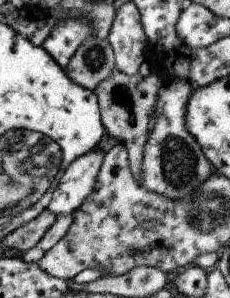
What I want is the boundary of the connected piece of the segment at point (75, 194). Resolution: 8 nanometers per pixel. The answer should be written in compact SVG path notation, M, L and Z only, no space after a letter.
M97 147L75 158L60 175L47 209L56 216L69 215L91 193L104 153Z

